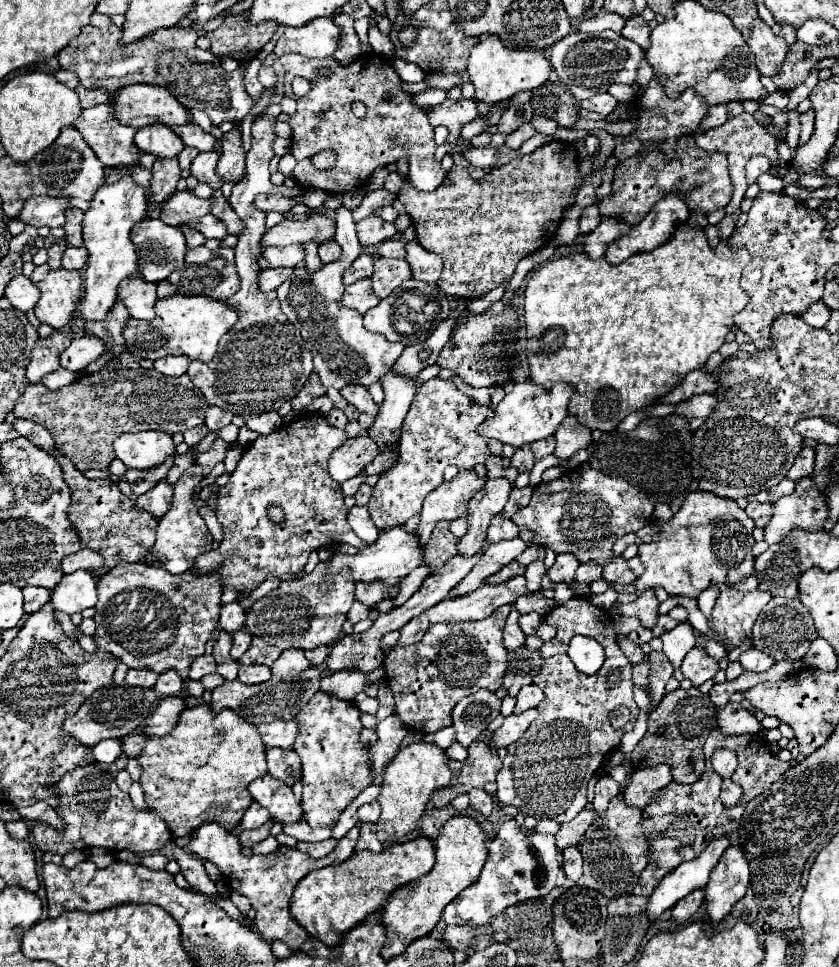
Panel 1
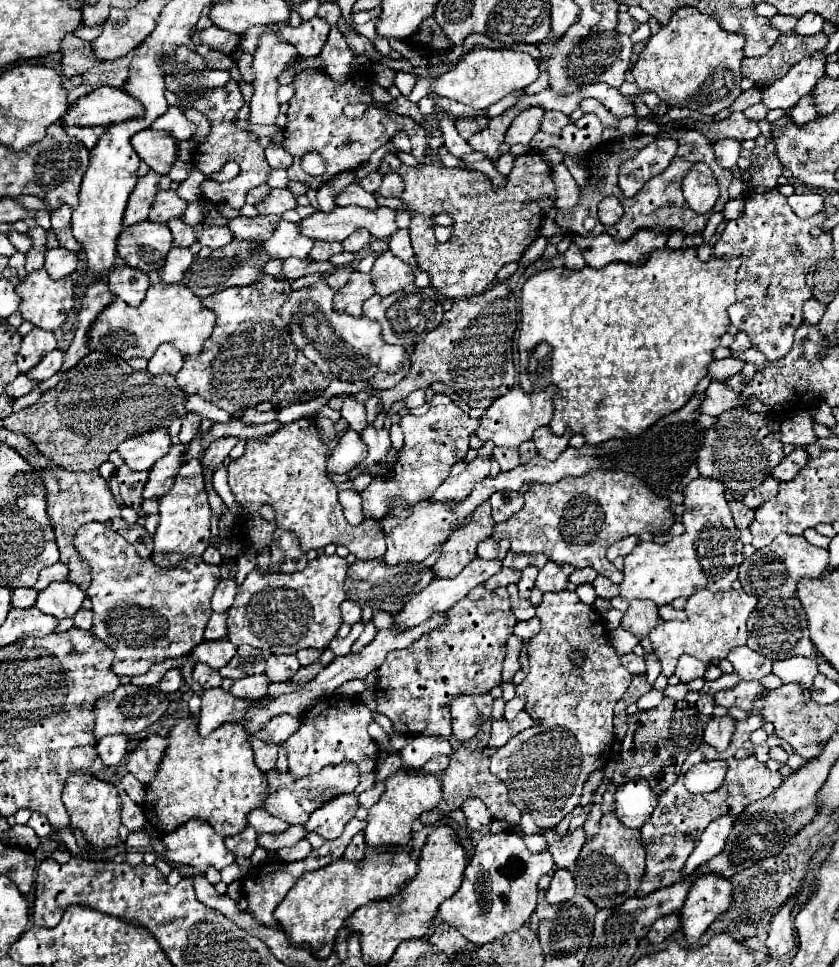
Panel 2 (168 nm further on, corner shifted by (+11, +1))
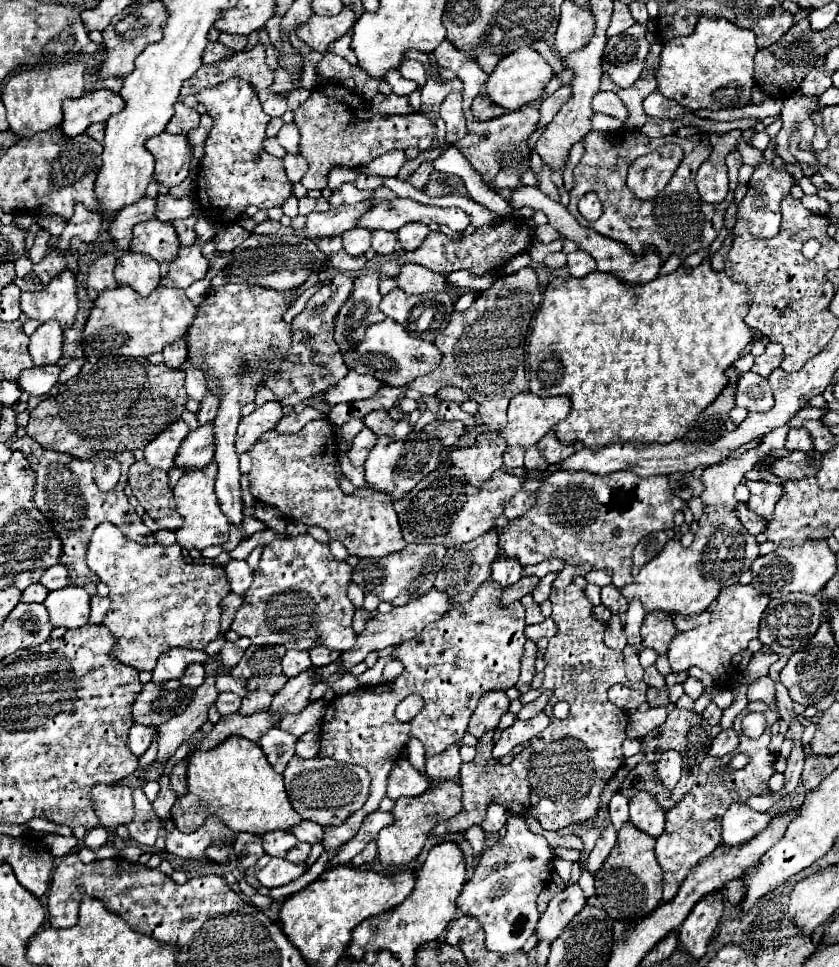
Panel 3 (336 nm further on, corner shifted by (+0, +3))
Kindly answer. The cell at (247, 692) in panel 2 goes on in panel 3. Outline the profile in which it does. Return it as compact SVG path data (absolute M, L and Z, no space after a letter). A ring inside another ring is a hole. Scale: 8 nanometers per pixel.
M250 691L244 699L242 699L242 707L238 713L242 715L254 715L254 713L260 713L264 709L268 709L272 701L272 695L268 691Z

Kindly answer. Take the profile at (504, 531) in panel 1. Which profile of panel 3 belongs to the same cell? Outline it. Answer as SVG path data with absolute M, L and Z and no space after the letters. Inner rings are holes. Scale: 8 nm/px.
M496 559L492 563L492 581L496 581L502 589L514 585L522 579L522 565L516 559Z

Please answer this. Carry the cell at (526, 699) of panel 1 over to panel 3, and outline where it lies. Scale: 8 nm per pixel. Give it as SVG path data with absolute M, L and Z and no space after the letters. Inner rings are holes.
M544 691L534 703L528 703L528 705L524 705L522 709L520 709L520 713L518 713L518 719L522 719L522 721L528 721L528 719L532 719L532 717L536 717L544 707L546 707L546 703L550 701L550 697L552 697L552 691Z

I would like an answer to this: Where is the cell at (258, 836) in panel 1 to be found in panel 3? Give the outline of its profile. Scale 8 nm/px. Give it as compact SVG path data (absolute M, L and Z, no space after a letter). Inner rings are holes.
M240 833L240 835L236 835L234 853L236 853L242 869L254 867L256 861L264 855L262 837L260 835L252 835L252 833Z

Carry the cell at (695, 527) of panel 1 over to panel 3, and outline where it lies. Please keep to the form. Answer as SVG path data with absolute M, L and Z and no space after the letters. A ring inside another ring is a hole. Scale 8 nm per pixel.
M750 449L740 457L730 457L724 463L704 469L704 491L700 495L704 503L704 515L700 519L694 543L690 547L682 547L677 538L667 543L662 553L658 553L640 569L640 573L634 577L634 583L622 589L622 595L628 601L640 599L646 613L664 611L668 615L692 615L706 611L722 587L738 583L738 577L748 571L752 561L760 555L760 549L756 537L750 535L744 525L740 525L734 513L734 489L744 475L754 469L760 457L764 457L764 449Z

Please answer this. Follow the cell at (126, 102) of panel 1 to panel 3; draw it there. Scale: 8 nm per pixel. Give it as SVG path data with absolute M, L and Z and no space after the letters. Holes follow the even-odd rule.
M98 89L90 91L80 99L68 99L62 105L64 119L60 123L60 129L68 137L82 135L88 125L96 121L106 121L110 115L120 113L124 107L124 101L120 95L108 91L108 89Z

